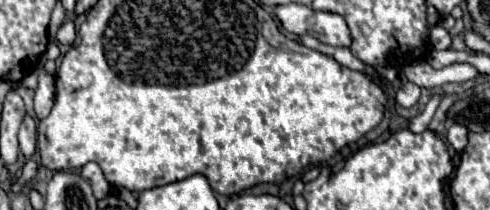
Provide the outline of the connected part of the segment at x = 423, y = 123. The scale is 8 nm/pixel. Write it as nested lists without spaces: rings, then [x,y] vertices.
[[[433,96],[433,98],[429,100],[429,104],[425,106],[425,110],[411,120],[411,124],[409,124],[411,132],[425,132],[425,130],[429,128],[429,122],[431,122],[435,110],[437,110],[437,104],[439,104],[439,96]]]

